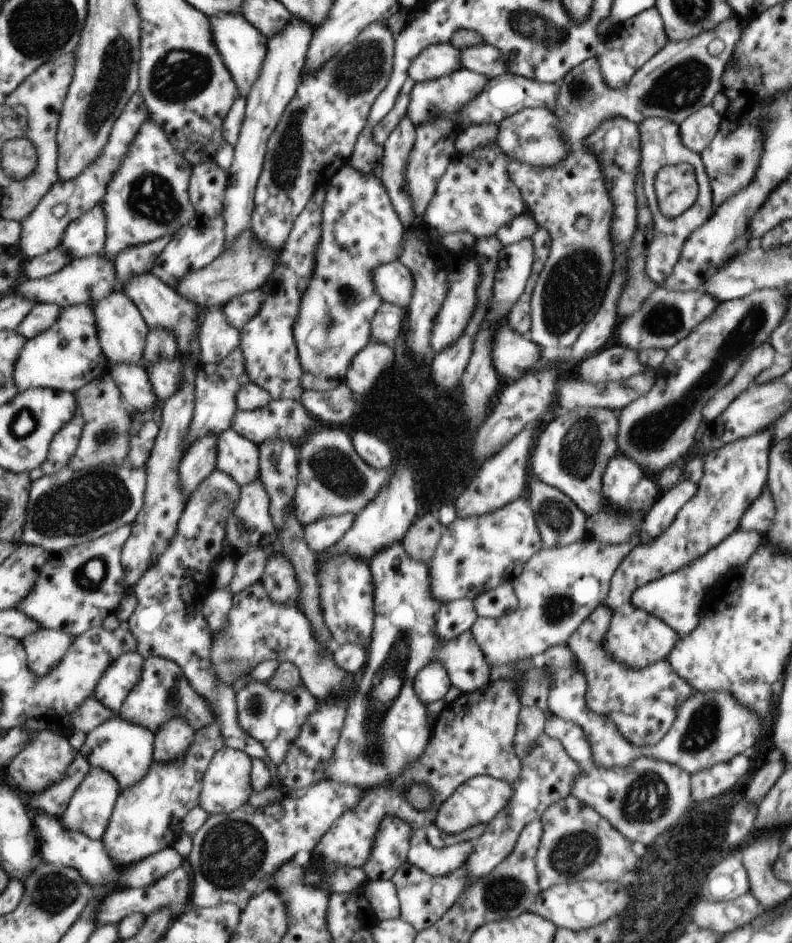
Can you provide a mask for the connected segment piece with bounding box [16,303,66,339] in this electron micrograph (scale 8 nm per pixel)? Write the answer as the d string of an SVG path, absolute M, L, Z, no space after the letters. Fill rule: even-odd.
M38 303L26 315L16 331L27 339L34 338L53 327L53 324L61 318L62 311L65 311L65 308L59 304Z

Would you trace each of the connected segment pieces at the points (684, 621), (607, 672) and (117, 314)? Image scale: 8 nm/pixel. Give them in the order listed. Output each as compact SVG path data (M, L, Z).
M736 529L717 547L710 549L704 556L693 560L688 566L649 582L634 591L633 603L642 610L654 613L667 625L670 625L680 636L690 634L701 620L703 605L706 602L706 592L714 590L718 580L724 574L732 574L736 568L746 565L763 542L763 536L752 530L746 532Z
M604 604L597 606L592 611L592 614L578 627L578 630L567 640L566 644L574 653L577 662L583 670L583 674L587 678L585 699L589 709L593 713L607 716L618 727L621 735L634 745L638 747L654 746L670 730L672 723L676 720L678 708L683 702L688 700L694 688L673 671L668 660L658 661L653 665L638 670L629 669L608 655L603 648L603 640L607 633L611 616L611 610Z
M118 289L92 308L97 317L100 345L110 365L121 365L122 363L144 365L144 350L150 328L134 301Z

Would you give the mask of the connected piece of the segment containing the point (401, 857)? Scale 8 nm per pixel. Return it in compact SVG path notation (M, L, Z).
M383 818L373 842L370 858L362 868L367 876L367 881L390 881L400 866L407 862L411 831L411 826L399 818Z

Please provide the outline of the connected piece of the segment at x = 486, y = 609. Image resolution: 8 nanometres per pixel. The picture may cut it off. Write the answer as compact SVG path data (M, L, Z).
M504 581L496 588L483 592L474 598L474 609L478 616L498 618L513 613L518 608L519 600L515 595L513 584Z

